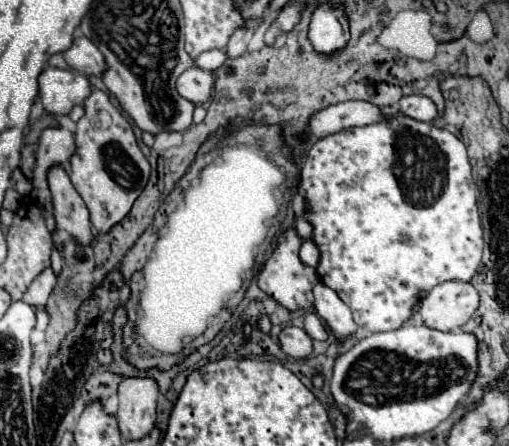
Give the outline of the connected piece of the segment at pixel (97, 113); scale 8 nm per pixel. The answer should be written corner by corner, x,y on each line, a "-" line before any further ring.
94,89
92,95
84,101
84,117
76,123
76,151
70,157
70,181
76,187
76,191
82,195
88,211
90,211
90,221
98,231
110,231
116,223
128,215
132,203
140,195
140,191
146,187
148,177
150,177
150,163
140,151
132,125
128,119
112,105
108,95
100,89

